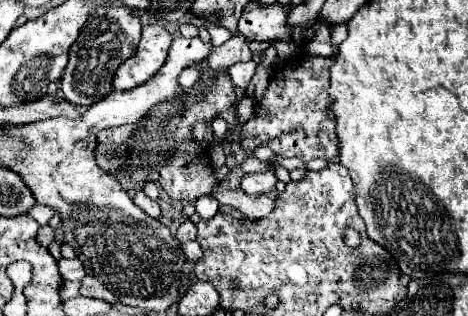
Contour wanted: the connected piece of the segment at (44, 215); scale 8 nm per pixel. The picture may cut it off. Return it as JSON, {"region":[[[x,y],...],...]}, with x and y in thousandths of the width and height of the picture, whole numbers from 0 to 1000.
{"region":[[[73,649],[73,655],[60,668],[60,680],[68,680],[85,712],[103,712],[107,687],[115,680],[115,668],[103,661],[103,655],[94,655],[94,649]]]}

